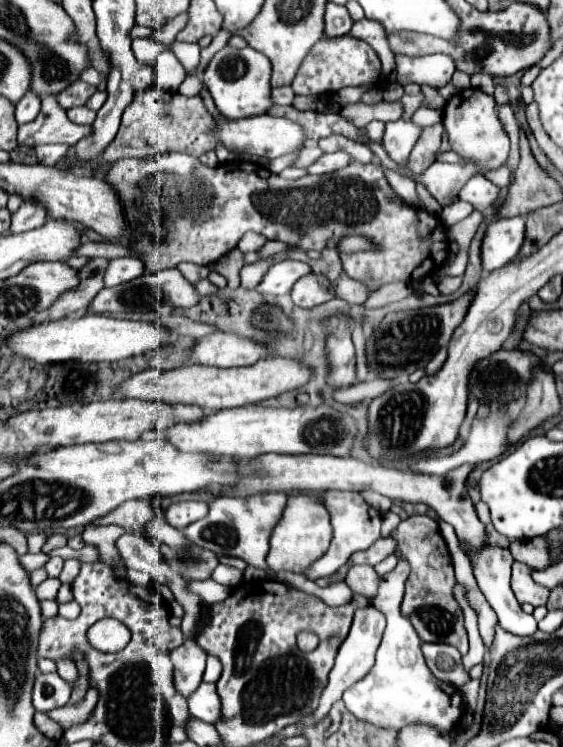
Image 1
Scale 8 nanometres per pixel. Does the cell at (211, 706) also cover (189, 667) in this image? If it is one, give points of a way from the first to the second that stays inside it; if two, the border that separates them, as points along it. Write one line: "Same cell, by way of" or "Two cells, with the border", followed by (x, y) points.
Two cells, with the border (186, 698), (190, 696), (191, 693), (194, 693), (199, 688), (199, 685), (202, 682)

